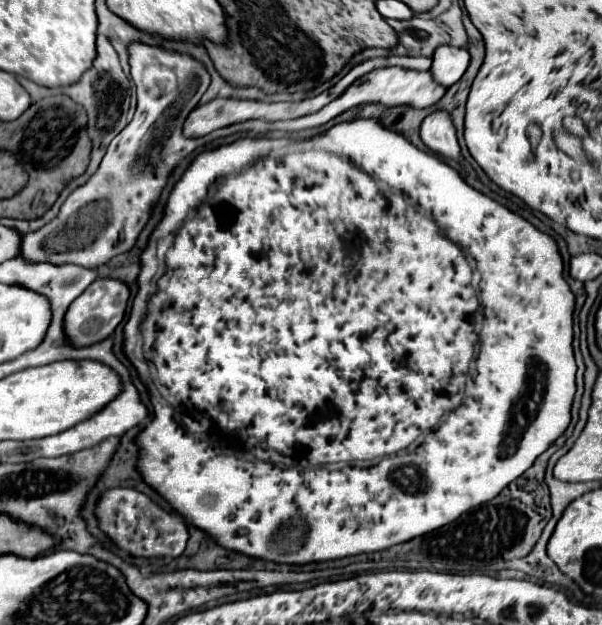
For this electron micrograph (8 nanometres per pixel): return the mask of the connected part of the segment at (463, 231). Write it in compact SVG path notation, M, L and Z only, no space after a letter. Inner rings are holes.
M353 120L353 122L343 122L343 124L337 124L337 126L335 126L335 128L331 128L331 130L330 130L330 129L329 129L329 132L328 132L328 131L326 131L326 132L325 132L325 133L323 133L323 134L318 134L318 135L316 135L316 136L314 136L314 137L312 137L312 138L309 138L309 139L302 139L302 140L290 140L290 139L289 139L289 138L279 138L279 139L275 139L275 140L263 140L263 138L243 138L243 140L237 140L237 142L233 142L233 144L227 144L227 146L221 146L221 148L217 148L217 150L213 150L213 152L203 152L203 154L199 154L199 156L197 156L197 158L195 158L195 160L193 160L193 162L191 162L191 166L189 166L189 168L187 168L187 170L185 170L185 174L183 174L183 178L181 178L181 180L179 180L179 182L177 182L177 184L175 184L175 188L173 188L173 192L171 192L171 198L169 198L169 202L167 202L167 206L165 206L165 216L163 216L163 220L161 220L161 222L159 222L159 226L157 226L157 228L155 228L155 230L153 230L153 234L151 234L151 238L149 238L149 246L147 246L147 250L145 250L145 252L143 252L143 254L141 254L141 274L139 274L139 292L137 292L137 296L135 296L135 302L133 302L133 308L131 308L131 316L129 316L129 320L127 320L127 324L125 324L125 354L127 354L127 358L129 358L129 360L131 360L131 362L133 362L133 366L135 366L135 368L137 368L137 370L139 370L139 374L141 374L141 380L143 380L143 382L145 382L145 384L147 384L147 388L149 388L149 394L151 394L151 398L153 398L153 408L155 408L155 418L153 418L153 420L151 420L151 422L149 422L149 426L147 426L147 428L145 428L145 430L143 430L143 432L141 432L141 434L139 434L139 440L137 440L137 442L141 442L141 456L143 456L143 458L141 458L141 474L145 474L145 482L147 482L147 484L149 484L149 486L153 486L153 488L155 488L155 490L157 490L157 492L159 492L159 494L161 494L161 496L165 496L165 498L167 498L167 502L169 502L169 504L171 504L171 506L173 506L173 510L175 510L175 512L177 512L177 514L181 514L181 516L183 516L183 518L185 518L185 520L187 520L187 522L189 522L189 524L193 524L193 526L201 526L201 530L209 530L209 532L211 532L211 534L213 534L213 538L217 538L217 542L221 542L221 544L223 544L223 546L229 546L229 548L231 548L231 550L237 550L237 552L241 552L241 554L247 554L247 556L255 556L255 558L265 558L265 560L273 560L273 562L285 562L285 564L307 564L307 562L323 562L323 560L335 560L335 558L345 558L345 556L353 556L353 554L363 554L363 552L377 552L377 550L385 550L385 548L389 548L389 546L393 546L393 544L397 544L397 542L405 542L405 540L409 540L409 538L415 538L415 536L421 536L421 534L425 534L425 532L431 532L431 530L435 530L435 528L441 528L441 526L445 526L445 524L449 524L449 522L453 522L453 520L455 520L455 518L459 518L459 516L461 516L461 514L463 514L463 512L467 512L467 510L469 510L469 508L475 508L475 506L479 506L479 504L483 504L483 502L487 502L487 500L491 500L491 498L495 498L495 496L497 496L497 494L499 494L499 492L501 492L501 490L503 490L503 488L505 488L505 486L507 486L507 484L509 484L509 482L513 482L513 480L515 480L515 478L519 478L519 476L521 476L521 474L523 474L523 472L525 472L525 470L527 470L527 468L529 468L529 466L531 466L531 464L533 464L533 462L535 462L535 458L537 458L537 456L539 456L539 454L543 454L543 452L545 452L545 450L547 450L547 448L549 448L549 446L551 446L551 444L553 444L553 442L555 442L555 440L557 440L557 438L559 438L559 436L561 436L561 434L563 434L563 432L565 432L565 428L567 428L567 426L569 426L569 422L571 422L571 404L573 404L573 394L575 394L575 372L577 372L577 366L575 366L575 358L573 358L573 348L571 348L571 342L573 342L573 306L575 306L575 298L573 298L573 294L571 294L571 290L569 290L569 284L567 284L567 282L565 282L565 280L563 280L563 262L561 262L561 256L559 256L559 250L557 250L557 244L555 244L555 242L553 242L553 238L549 238L549 236L547 236L547 234L543 234L543 232L539 232L539 230L537 230L537 228L535 228L535 226L531 226L531 224L529 224L529 222L527 222L527 220L523 220L523 218L521 218L521 216L517 216L517 214L513 214L513 212L509 212L509 210L507 210L507 208L505 208L505 206L501 206L501 204L497 204L497 202L495 202L495 200L491 200L491 198L487 198L487 196L485 196L485 194L481 194L481 192L477 192L477 190L475 190L475 188L471 188L471 186L469 186L469 184L467 184L467 182L465 182L465 180L463 180L463 178L461 178L461 176L459 176L459 174L457 174L457 170L453 170L453 168L451 168L451 166L447 166L447 164L443 164L443 160L439 160L439 158L437 158L437 156L433 156L433 154L425 154L425 152L423 152L423 150L419 150L419 148L415 148L415 146L413 146L413 144L411 144L411 142L409 142L409 140L405 140L405 138L403 138L403 136L401 136L401 134L397 134L397 132L391 132L391 130L387 130L387 128L383 128L383 126L381 126L381 124L379 124L379 122L377 122L377 120ZM363 170L365 170L365 172L373 172L373 174L375 174L375 176L377 176L377 180L381 180L381 182L385 182L385 184L389 184L389 192L381 192L381 190L379 190L379 186L377 186L377 182L375 182L375 180L373 180L373 178L371 178L371 176L369 176L369 174L365 174L365 172L363 172ZM175 232L177 232L177 238L175 238L175 244L173 244L173 248L171 248L171 250L169 250L169 252L167 252L167 264L165 264L165 260L159 260L159 258L157 258L157 244L159 244L159 242L161 242L161 240L163 240L163 238L167 238L167 236L175 236ZM465 251L466 251L466 252L467 252L467 253L469 253L469 254L470 254L470 255L471 255L471 258L475 258L475 262L477 262L477 270L481 270L481 296L479 296L479 298L481 298L481 306L483 306L483 328L481 328L481 332L479 332L479 338L477 338L477 334L475 334L475 330L473 330L473 326L471 326L471 324L469 324L469 318L471 318L471 314L473 314L473 312L475 312L475 310L477 310L477 306L479 306L479 298L477 298L477 294L475 294L475 290L473 290L473 288L471 288L471 286L469 286L469 282L471 282L471 268L469 268L469 264L467 264L467 260L465 260ZM473 346L475 346L475 376L473 376L473 392L471 392L471 394L469 394L469 396L467 396L467 398L465 398L465 400L463 400L463 392L465 392L465 378L467 378L467 372L469 372L469 362L471 362L471 360L473 360ZM193 432L197 432L197 434L203 434L203 436L205 436L205 438L209 438L209 442L211 442L211 444L217 444L217 446L225 446L225 448L229 448L229 450L231 450L231 452L233 452L233 454L237 454L237 456L239 456L239 458L237 458L237 456L227 456L227 454L223 454L223 452L221 452L221 448L213 448L213 446L209 446L209 444L205 444L205 442L203 442L203 440L201 440L201 438L197 438L197 436L195 436L195 434L193 434ZM423 432L429 432L429 434L427 434L427 436L425 436L425 438L423 438L423 442L421 442L421 444L419 444L419 446L417 446L417 448L415 448L415 450L413 450L413 452L407 452L407 450L405 450L405 448L407 448L407 446L409 446L409 444L413 444L413 442L415 442L415 440L417 440L417 436L419 436L419 434L423 434ZM373 458L381 458L381 460L379 460L379 462L377 462L377 464L371 464L371 466L351 466L351 464L353 464L353 462L363 462L363 460L373 460ZM339 462L345 462L345 464L347 464L347 466L343 466L343 468L339 468L339 470L329 470L329 468L325 468L325 464L339 464ZM293 518L301 518L301 520L303 520L303 524L305 524L305 544L301 544L301 546L299 546L299 550L297 550L297 552L289 552L289 554L283 554L283 552L281 552L281 550L277 550L277 548L271 548L271 546L269 546L269 542L271 542L271 538L273 538L273 536L275 536L275 534L277 534L277 532L279 532L279 530L281 530L281 528L283 528L283 526L285 526L285 524L287 524L287 522L289 522L289 520L293 520Z

